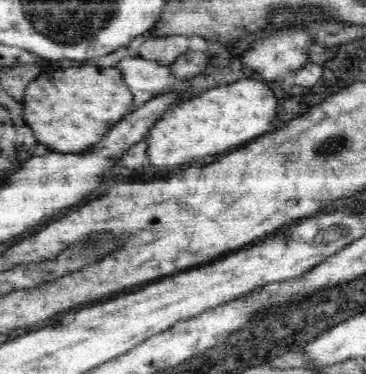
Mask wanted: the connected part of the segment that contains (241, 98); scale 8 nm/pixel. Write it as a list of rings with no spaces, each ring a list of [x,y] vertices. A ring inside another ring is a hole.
[[[245,78],[228,85],[203,90],[199,95],[184,100],[175,110],[165,113],[151,129],[147,138],[150,164],[163,168],[245,146],[245,142],[267,134],[277,114],[277,98],[265,81]]]

